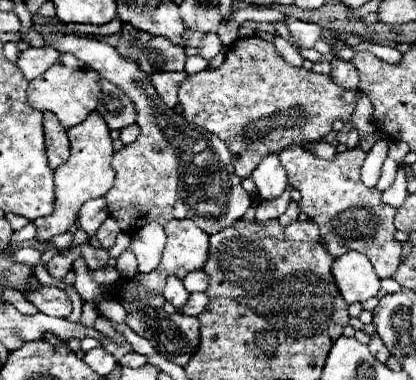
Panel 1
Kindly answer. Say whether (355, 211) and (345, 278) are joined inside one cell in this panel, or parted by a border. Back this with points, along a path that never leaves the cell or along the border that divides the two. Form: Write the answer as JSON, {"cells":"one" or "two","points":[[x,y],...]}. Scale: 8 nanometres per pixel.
{"cells":"two","points":[[333,259],[343,256],[346,252],[361,252],[368,257],[369,263],[372,263],[373,271],[376,271],[378,278],[381,279]]}

